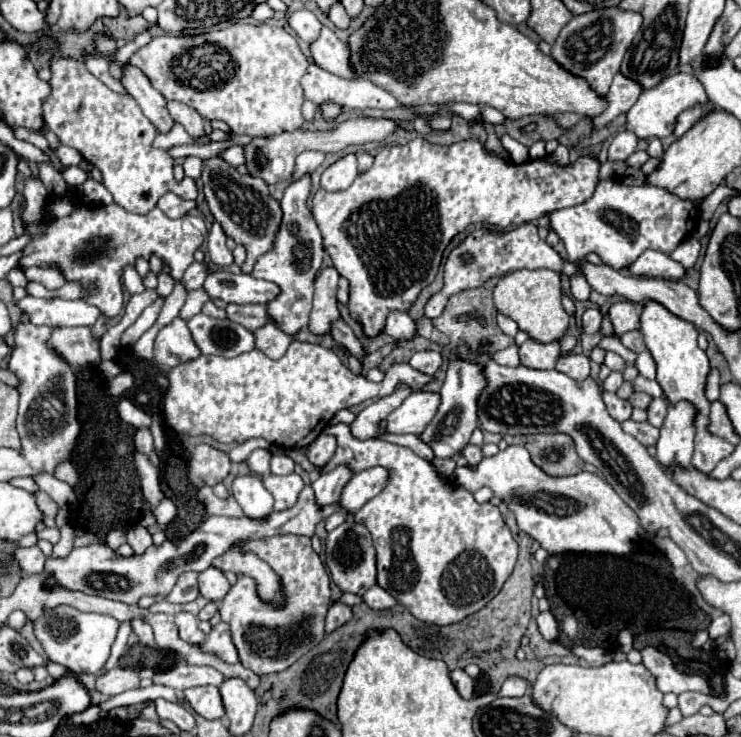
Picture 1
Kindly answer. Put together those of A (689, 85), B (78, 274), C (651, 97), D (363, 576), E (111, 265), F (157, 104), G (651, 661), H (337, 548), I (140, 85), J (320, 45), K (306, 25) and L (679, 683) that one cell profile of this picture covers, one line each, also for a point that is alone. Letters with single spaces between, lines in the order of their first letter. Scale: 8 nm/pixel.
A C
B E
D H
F I
G L
J
K

